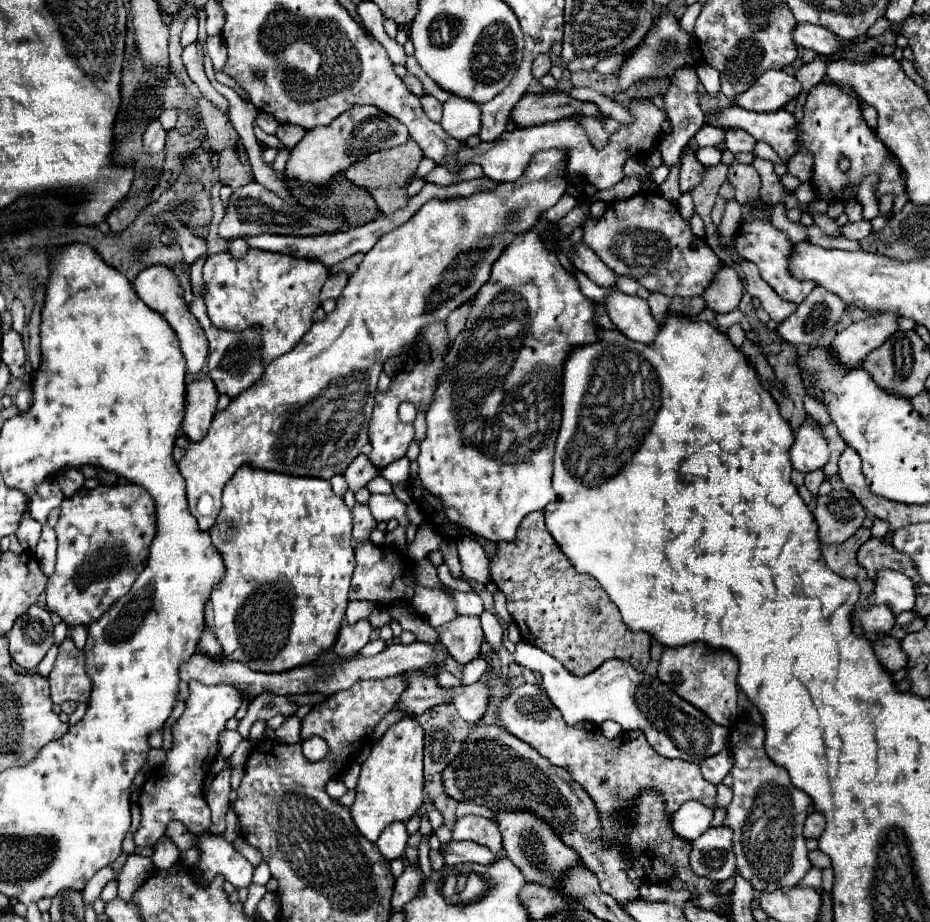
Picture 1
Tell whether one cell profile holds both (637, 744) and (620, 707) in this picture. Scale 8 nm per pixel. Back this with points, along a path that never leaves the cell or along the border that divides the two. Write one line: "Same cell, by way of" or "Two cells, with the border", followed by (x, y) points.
Two cells, with the border (623, 731), (641, 730), (641, 733), (644, 733), (646, 740), (648, 740), (648, 744), (661, 757), (680, 759), (681, 761), (693, 762), (699, 765)

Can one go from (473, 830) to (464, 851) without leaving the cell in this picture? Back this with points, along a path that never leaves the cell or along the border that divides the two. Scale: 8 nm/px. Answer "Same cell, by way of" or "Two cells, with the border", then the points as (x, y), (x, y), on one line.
Two cells, with the border (451, 841), (476, 842), (477, 845), (485, 846), (485, 849), (490, 849), (494, 854), (497, 854), (498, 856)

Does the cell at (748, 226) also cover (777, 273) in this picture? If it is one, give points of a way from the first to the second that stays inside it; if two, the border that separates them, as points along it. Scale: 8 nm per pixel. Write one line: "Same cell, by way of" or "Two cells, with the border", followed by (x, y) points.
Same cell, by way of (764, 231), (768, 250)

